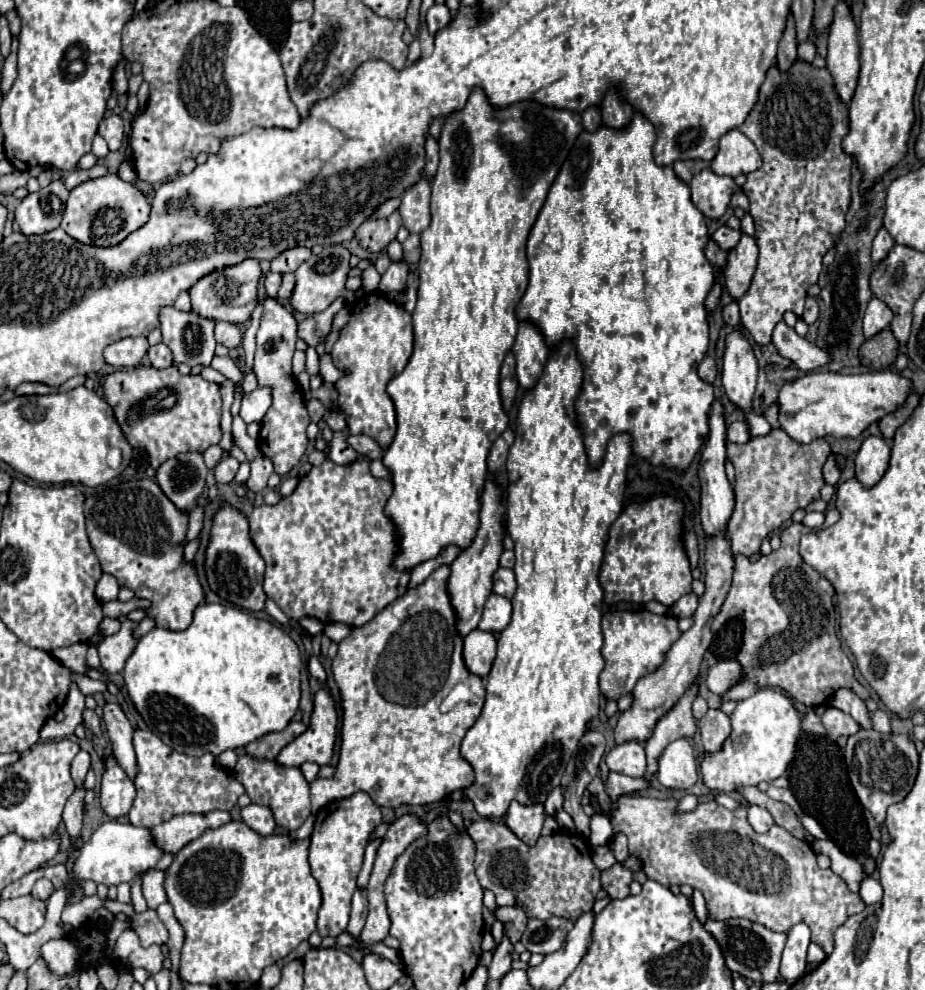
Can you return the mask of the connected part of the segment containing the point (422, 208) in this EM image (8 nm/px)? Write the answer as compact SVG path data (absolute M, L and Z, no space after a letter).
M424 174L404 192L398 210L410 232L424 232L430 226L430 180Z

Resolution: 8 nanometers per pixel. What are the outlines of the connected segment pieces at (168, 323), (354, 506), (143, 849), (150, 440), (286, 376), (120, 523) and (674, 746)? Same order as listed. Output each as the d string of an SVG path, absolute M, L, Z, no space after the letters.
M174 306L160 310L160 328L164 344L172 350L174 362L186 362L188 366L210 366L214 356L214 320L208 320L196 312L182 312Z
M366 458L356 460L356 462L352 462L352 464L346 464L346 466L340 466L340 464L334 464L332 460L326 460L324 464L314 466L314 468L310 470L310 474L306 474L306 476L298 482L296 490L294 490L290 496L284 496L278 504L274 504L274 506L262 504L262 506L254 508L254 512L252 512L250 518L248 518L248 520L250 520L250 536L252 536L252 540L254 540L256 548L258 548L258 552L262 554L262 558L264 558L264 562L266 562L263 582L266 596L268 596L270 600L274 600L274 602L280 606L280 610L282 610L288 618L292 618L292 620L296 620L296 622L300 622L302 618L310 616L310 618L318 618L322 624L340 622L340 624L346 624L346 626L352 626L352 628L360 628L360 626L368 624L368 622L370 622L378 612L382 612L390 602L394 602L396 598L400 598L400 596L408 590L408 582L410 582L410 574L412 574L412 572L410 572L410 570L402 570L402 572L400 572L400 570L396 570L396 568L392 566L394 558L400 554L398 528L396 528L396 524L394 524L394 522L386 516L386 512L384 512L386 502L388 502L388 498L392 496L392 492L394 492L392 480L372 476L372 472L370 472L370 462L368 462Z
M108 820L100 824L100 828L90 836L88 842L82 844L80 856L74 864L74 874L78 880L94 880L96 884L122 884L132 882L138 874L154 868L158 860L164 856L164 850L152 840L152 830L132 824L120 824L116 820Z
M152 366L126 368L106 376L104 398L114 410L128 444L146 450L152 468L180 452L204 452L222 438L220 386L204 380L200 374L182 376L176 366L162 370Z
M268 298L264 302L264 312L260 318L260 328L256 332L256 356L254 356L254 374L258 386L272 388L272 406L260 422L258 444L264 456L268 456L274 464L274 472L286 476L302 458L308 446L306 428L310 424L310 416L306 410L306 402L302 390L298 388L292 374L292 356L296 352L296 320L294 316L280 306L276 300Z
M152 478L120 482L116 486L106 486L98 494L86 498L84 502L86 530L90 544L102 564L102 570L112 574L120 586L128 586L134 590L138 598L152 600L152 606L146 610L156 620L156 626L168 630L184 630L192 622L192 612L204 600L202 586L192 564L184 564L184 536L188 530L188 516L180 512L160 490L160 486Z
M686 738L674 740L658 758L658 782L672 790L686 790L698 780L694 750Z

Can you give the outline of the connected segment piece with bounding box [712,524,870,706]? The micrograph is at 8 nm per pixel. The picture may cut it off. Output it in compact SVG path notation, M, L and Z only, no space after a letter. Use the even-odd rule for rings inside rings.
M790 524L780 534L782 546L778 550L774 550L770 556L760 556L756 562L750 562L746 556L736 558L736 566L734 566L734 574L732 574L732 588L730 588L718 616L714 618L712 628L724 628L724 622L728 622L732 618L742 618L744 636L742 636L742 648L740 648L736 660L742 664L746 678L740 684L732 686L724 694L724 700L744 700L762 686L778 688L804 706L826 704L832 698L832 694L840 688L848 688L848 690L856 692L862 700L870 700L870 692L854 678L854 666L852 666L850 658L844 654L840 640L836 638L836 628L834 628L836 614L834 614L834 604L832 604L834 588L824 576L820 576L810 564L806 564L798 552L798 542L804 532L808 532L808 528L804 524ZM754 622L766 624L762 638L752 636L752 632L748 630L750 624L754 624Z

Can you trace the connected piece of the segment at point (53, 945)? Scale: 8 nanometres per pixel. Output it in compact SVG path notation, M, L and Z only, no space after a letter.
M68 938L48 940L42 946L42 958L46 960L54 974L70 974L78 960L78 950Z

